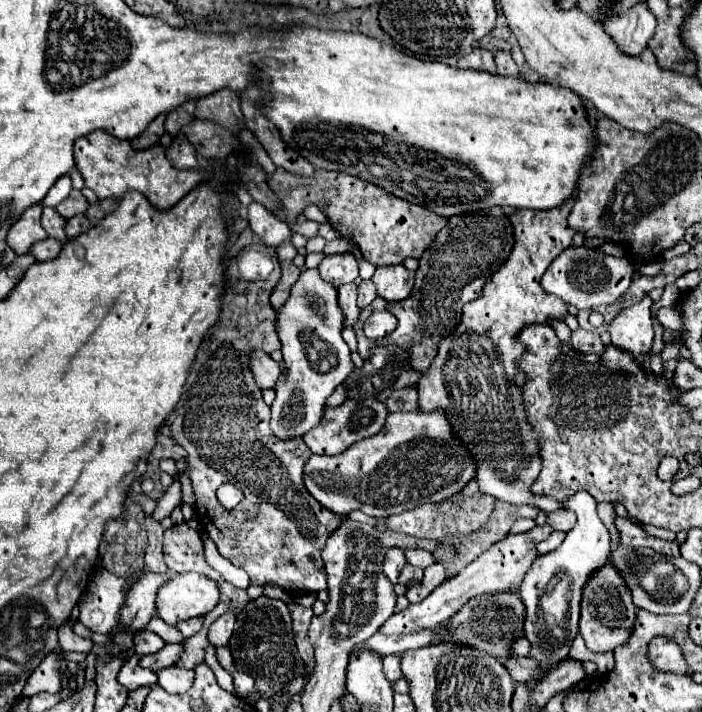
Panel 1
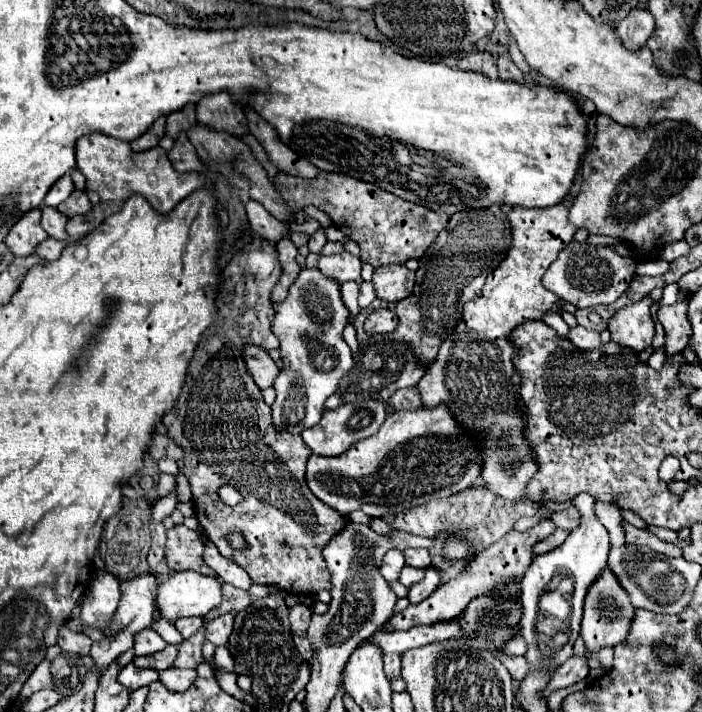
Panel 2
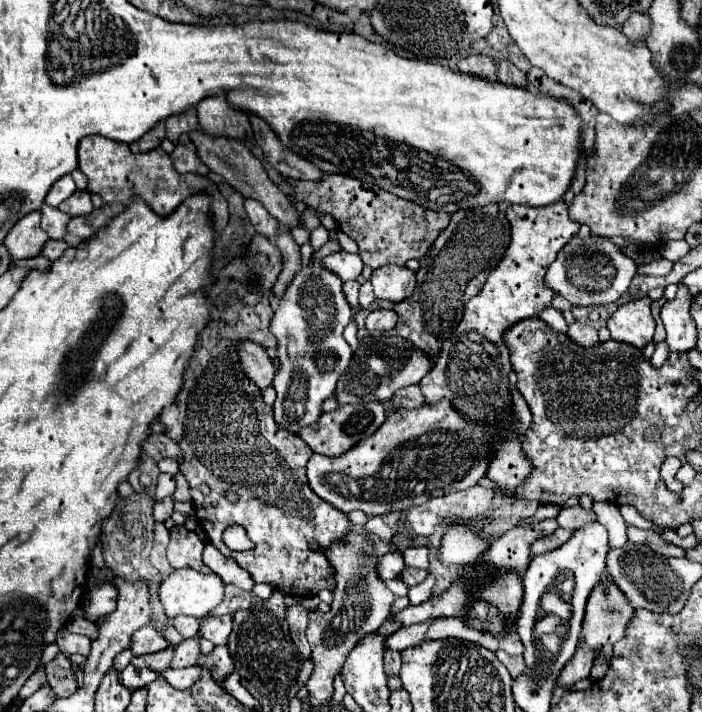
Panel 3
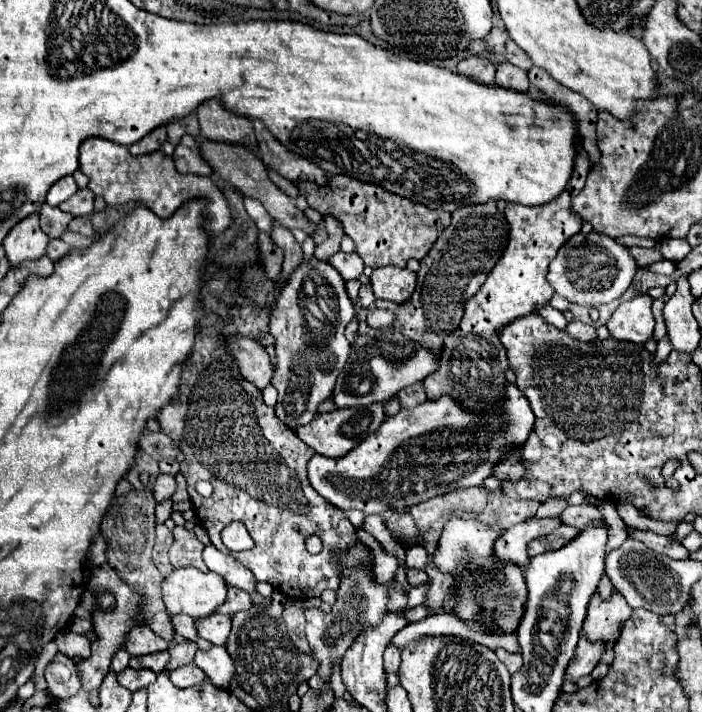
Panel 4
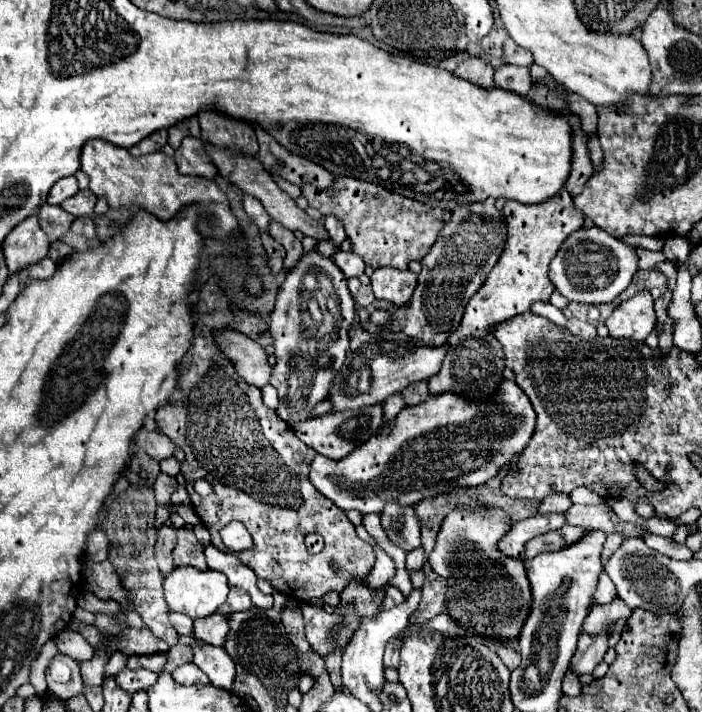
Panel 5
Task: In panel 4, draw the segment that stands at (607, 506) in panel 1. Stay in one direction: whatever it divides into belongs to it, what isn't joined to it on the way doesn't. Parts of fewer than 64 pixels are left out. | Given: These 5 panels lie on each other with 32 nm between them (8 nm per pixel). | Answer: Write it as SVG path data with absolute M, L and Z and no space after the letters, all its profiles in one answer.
M602 501L598 507L604 516L606 524L609 526L605 554L607 556L612 550L619 548L628 539L628 534L625 531L625 523L618 515L611 501Z

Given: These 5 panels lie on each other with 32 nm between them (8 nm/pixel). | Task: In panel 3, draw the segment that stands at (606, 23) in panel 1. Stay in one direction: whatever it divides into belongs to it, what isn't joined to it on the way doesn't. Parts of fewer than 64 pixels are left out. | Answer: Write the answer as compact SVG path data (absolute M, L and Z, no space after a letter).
M632 12L630 18L620 26L620 32L630 42L644 42L650 32L650 16L646 12Z

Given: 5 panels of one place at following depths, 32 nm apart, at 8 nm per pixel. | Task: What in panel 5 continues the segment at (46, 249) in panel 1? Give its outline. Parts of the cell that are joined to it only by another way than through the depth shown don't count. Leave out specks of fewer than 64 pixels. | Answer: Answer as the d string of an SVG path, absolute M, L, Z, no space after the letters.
M54 240L50 244L50 250L48 250L48 256L54 260L54 262L60 262L62 258L66 258L68 254L72 252L72 248L68 244L64 244L62 240Z

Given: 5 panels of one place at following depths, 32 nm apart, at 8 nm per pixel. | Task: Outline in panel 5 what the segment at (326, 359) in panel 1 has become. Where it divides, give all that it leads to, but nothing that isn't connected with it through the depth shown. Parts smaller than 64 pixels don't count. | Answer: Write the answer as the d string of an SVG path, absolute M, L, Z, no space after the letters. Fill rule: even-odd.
M316 250L304 254L304 258L286 274L276 306L270 314L270 334L274 338L276 364L272 368L270 384L278 390L280 404L276 414L294 428L298 422L306 422L318 402L326 400L330 382L346 362L350 350L348 328L356 316L354 300L348 292L346 278L330 258L322 258ZM308 348L318 348L316 356Z

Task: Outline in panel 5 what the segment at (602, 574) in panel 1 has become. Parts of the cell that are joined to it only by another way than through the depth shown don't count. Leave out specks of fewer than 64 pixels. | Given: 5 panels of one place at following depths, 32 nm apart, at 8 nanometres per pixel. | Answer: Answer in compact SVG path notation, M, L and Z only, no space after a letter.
M618 596L608 604L594 602L588 610L588 616L586 616L582 628L586 634L592 634L592 636L602 634L602 632L608 632L608 636L612 636L618 620L630 618L630 614L632 614L632 610Z

